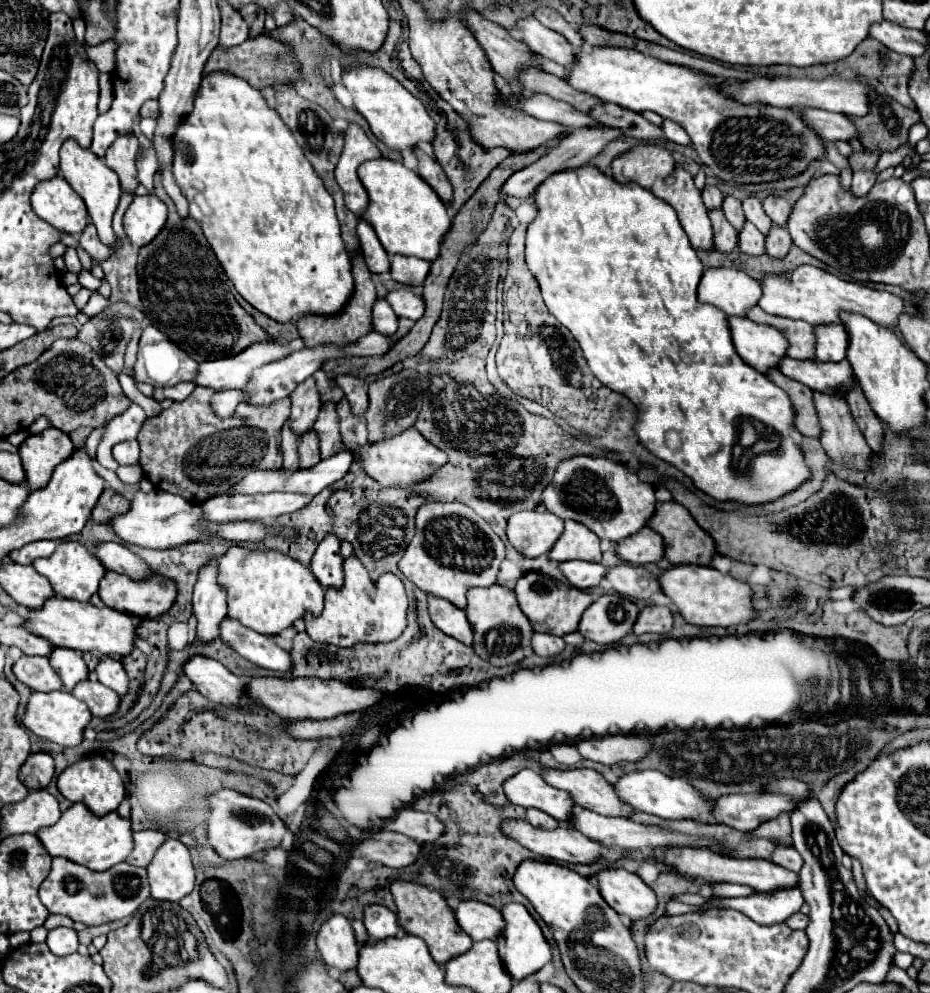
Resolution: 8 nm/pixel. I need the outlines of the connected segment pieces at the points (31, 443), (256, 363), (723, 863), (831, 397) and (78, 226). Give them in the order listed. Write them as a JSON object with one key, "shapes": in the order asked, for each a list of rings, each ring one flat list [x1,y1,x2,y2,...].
{"shapes":[[[58,428,30,434,18,448,26,472,26,486,30,490,44,488,44,484,48,484,48,476,52,476,52,468,56,468,72,448,74,444,70,436]],[[302,338,288,340,288,342,270,342,270,340,256,342,236,356,202,362,194,382,198,386,210,386,214,390,244,388,250,382,252,372,256,368,262,368,280,358,286,358,288,354,302,348,304,348]],[[662,846,656,848,652,854,654,860,664,862,670,866,674,872,694,878,694,880,704,880,704,882,732,882,732,884,746,884,754,888,756,892,770,892,776,888,796,888,800,886,800,876,780,864,774,864,772,860,736,860,730,856,720,856,716,852,710,852,710,848,682,848,682,846]],[[814,390,814,406,816,406,816,412,818,412,818,422,822,426,820,442,822,442,822,448,826,450,826,454,834,462,840,462,840,464,846,464,846,466,854,466,854,468,866,470,872,450,866,444,860,428,856,426,856,420,852,418,846,400,840,394,824,394,824,392,816,392]],[[62,176,44,180,34,188,32,208,42,220,52,224,60,232,80,234,88,224,84,200]]]}

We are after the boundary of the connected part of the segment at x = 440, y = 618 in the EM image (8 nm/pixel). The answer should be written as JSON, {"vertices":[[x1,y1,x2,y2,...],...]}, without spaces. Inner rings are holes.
{"vertices":[[428,596,428,612,430,612,430,618,436,628,444,630,448,636,452,636,464,644,472,644,472,628,466,620,464,610,452,606,444,598]]}

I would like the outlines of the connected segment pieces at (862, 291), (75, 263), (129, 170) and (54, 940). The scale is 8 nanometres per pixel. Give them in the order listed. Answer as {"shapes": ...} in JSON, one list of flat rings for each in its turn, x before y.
{"shapes":[[[808,264,788,272,780,272,780,274,776,272,772,272,770,276,764,274,762,278,764,278,760,280,762,298,758,300,758,306,762,310,766,310,768,314,792,318,792,320,804,320,804,322,810,322,812,326,840,322,838,318,840,310,848,310,848,312,860,312,870,320,874,320,876,324,894,328,898,324,900,312,914,312,914,306,902,302,902,298,896,298,890,292,874,290,860,282,842,280,822,268,808,266]],[[72,246,66,248,66,254,64,254,62,258,64,258,68,270,72,270,72,272,76,272,76,274,82,270,82,264,80,264,80,260,78,260,78,254,76,254,76,250,74,250]],[[120,136,120,140,112,142,112,146,104,154,106,166,110,166,122,186,122,194,134,194,138,186,138,176,136,176,136,152,138,152,138,138,136,136]],[[54,928,48,932,46,944,56,956,72,954,78,950,78,934,74,928]]]}

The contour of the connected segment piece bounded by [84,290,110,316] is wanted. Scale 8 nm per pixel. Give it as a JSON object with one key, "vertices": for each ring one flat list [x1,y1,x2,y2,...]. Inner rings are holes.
{"vertices":[[96,290,96,292,92,292,92,296,90,296,90,300,88,300,86,308,84,308,84,314,94,316,94,314,102,312,102,310,108,306,108,302,110,302,110,300,108,300,106,296,102,296,102,294]]}

